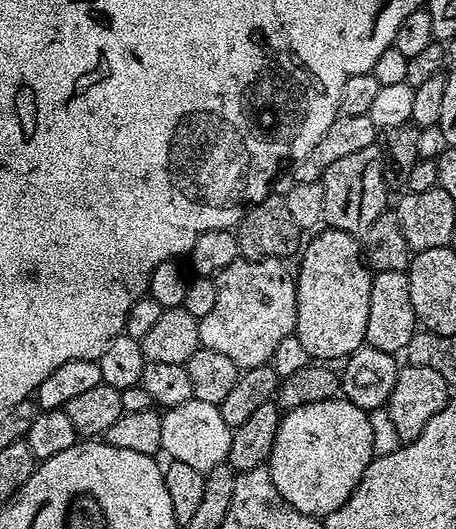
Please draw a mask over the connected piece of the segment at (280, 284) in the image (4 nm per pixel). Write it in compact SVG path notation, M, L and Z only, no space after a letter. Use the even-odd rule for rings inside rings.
M243 259L232 261L216 276L216 306L198 321L203 347L216 349L236 361L240 369L265 367L273 360L276 345L294 334L296 325L295 276L281 259Z

